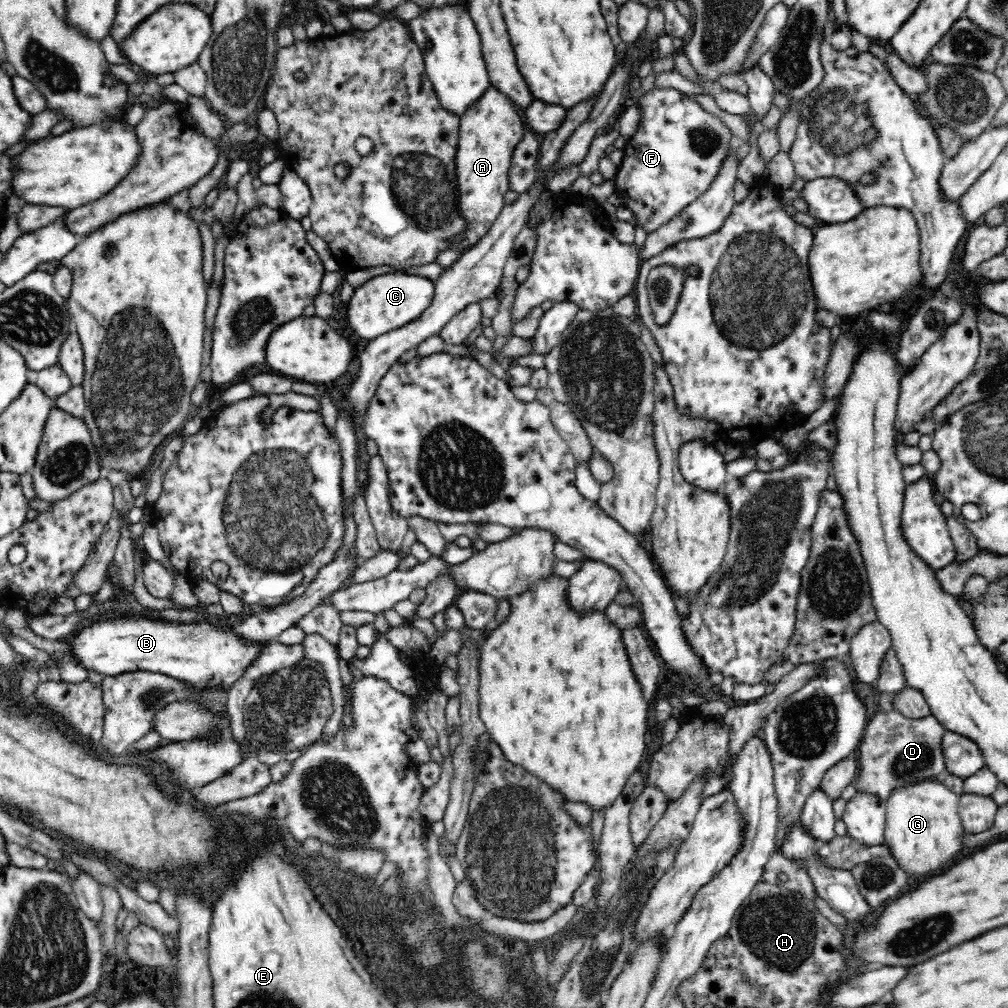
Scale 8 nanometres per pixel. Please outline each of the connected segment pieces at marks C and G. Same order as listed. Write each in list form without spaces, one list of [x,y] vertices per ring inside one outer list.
[[[402,272],[374,276],[355,288],[346,302],[345,317],[350,328],[369,341],[416,320],[432,304],[434,293],[434,281],[424,276]]]
[[[941,777],[920,780],[910,786],[894,788],[885,800],[885,843],[890,847],[892,857],[912,878],[932,876],[936,870],[940,870],[944,864],[948,864],[954,858],[954,854],[962,848],[960,834],[965,830],[961,823],[958,804],[959,796],[943,783]]]

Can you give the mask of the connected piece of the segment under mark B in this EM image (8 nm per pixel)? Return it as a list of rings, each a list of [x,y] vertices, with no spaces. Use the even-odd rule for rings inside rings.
[[[124,617],[113,621],[96,623],[92,621],[82,626],[78,633],[65,640],[70,645],[70,653],[76,655],[78,665],[82,665],[88,673],[98,673],[104,678],[116,676],[123,672],[148,671],[171,676],[179,681],[191,682],[196,686],[216,686],[231,688],[232,684],[240,678],[240,674],[248,668],[252,658],[264,646],[250,643],[246,645],[240,641],[230,629],[224,631],[216,629],[209,623],[180,624],[171,621],[150,621],[138,617]]]

